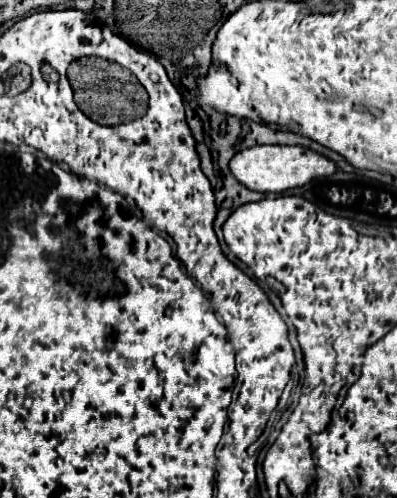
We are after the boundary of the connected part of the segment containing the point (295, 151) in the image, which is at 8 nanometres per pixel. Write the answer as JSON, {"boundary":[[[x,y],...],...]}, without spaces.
{"boundary":[[[253,146],[241,150],[233,156],[229,164],[233,176],[251,190],[257,192],[283,192],[307,184],[319,176],[331,176],[335,172],[335,162],[323,154],[317,154],[303,146]]]}

